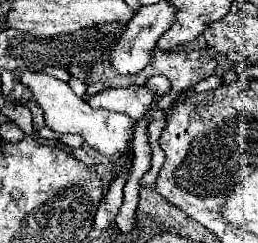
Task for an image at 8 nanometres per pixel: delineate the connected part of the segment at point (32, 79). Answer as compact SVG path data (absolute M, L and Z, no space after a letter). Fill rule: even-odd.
M22 71L18 81L22 85L26 85L28 89L32 89L32 95L36 99L36 105L42 107L44 111L44 123L46 127L50 127L52 131L56 133L76 133L80 135L90 147L98 149L100 153L108 155L108 159L112 161L118 161L124 171L120 173L120 177L116 181L122 181L122 185L126 183L128 179L128 171L132 167L132 163L128 163L128 159L120 157L122 151L126 151L126 145L128 141L132 139L134 135L134 121L122 113L110 113L110 111L104 111L104 109L94 109L90 107L84 99L80 99L68 83L64 81L58 81L46 73L34 73L34 71Z

